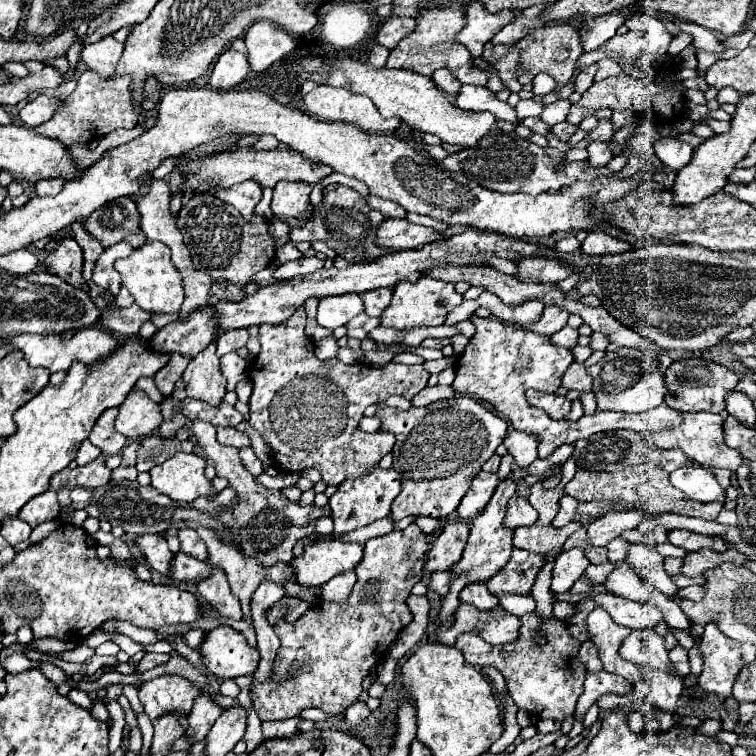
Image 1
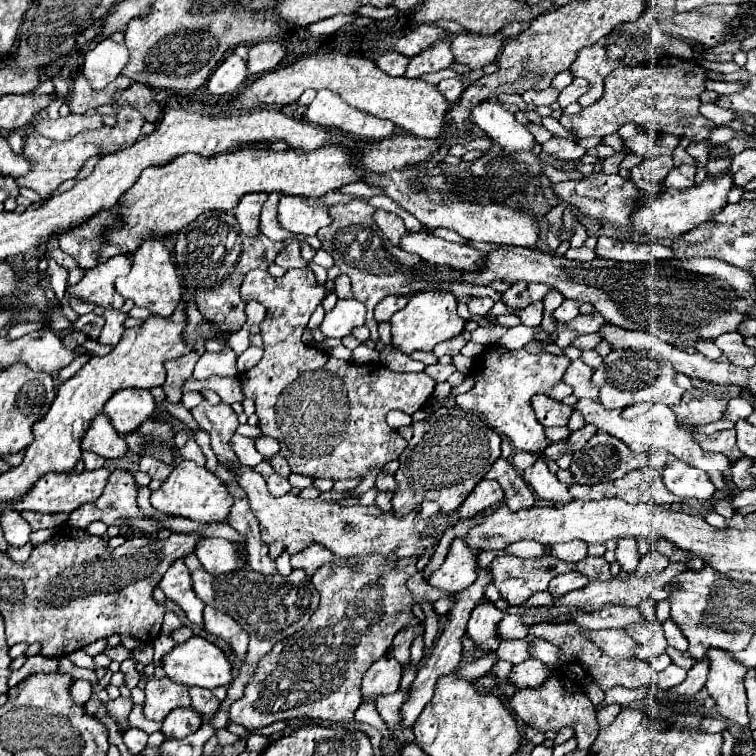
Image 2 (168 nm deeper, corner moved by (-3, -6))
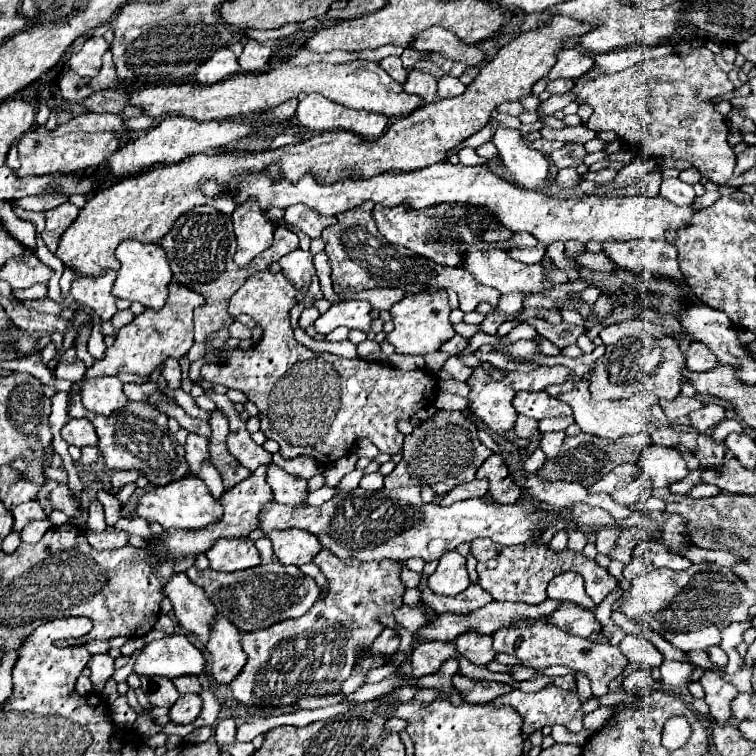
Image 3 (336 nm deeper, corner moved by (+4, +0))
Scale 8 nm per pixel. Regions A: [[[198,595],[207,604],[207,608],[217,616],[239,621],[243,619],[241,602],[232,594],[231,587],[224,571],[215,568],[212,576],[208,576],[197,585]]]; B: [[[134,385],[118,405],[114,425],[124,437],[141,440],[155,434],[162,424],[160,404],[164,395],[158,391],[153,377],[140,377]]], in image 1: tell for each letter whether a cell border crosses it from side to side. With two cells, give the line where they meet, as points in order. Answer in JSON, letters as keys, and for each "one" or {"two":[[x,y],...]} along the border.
{"A":"one","B":{"two":[[133,389],[139,388],[159,405]]}}

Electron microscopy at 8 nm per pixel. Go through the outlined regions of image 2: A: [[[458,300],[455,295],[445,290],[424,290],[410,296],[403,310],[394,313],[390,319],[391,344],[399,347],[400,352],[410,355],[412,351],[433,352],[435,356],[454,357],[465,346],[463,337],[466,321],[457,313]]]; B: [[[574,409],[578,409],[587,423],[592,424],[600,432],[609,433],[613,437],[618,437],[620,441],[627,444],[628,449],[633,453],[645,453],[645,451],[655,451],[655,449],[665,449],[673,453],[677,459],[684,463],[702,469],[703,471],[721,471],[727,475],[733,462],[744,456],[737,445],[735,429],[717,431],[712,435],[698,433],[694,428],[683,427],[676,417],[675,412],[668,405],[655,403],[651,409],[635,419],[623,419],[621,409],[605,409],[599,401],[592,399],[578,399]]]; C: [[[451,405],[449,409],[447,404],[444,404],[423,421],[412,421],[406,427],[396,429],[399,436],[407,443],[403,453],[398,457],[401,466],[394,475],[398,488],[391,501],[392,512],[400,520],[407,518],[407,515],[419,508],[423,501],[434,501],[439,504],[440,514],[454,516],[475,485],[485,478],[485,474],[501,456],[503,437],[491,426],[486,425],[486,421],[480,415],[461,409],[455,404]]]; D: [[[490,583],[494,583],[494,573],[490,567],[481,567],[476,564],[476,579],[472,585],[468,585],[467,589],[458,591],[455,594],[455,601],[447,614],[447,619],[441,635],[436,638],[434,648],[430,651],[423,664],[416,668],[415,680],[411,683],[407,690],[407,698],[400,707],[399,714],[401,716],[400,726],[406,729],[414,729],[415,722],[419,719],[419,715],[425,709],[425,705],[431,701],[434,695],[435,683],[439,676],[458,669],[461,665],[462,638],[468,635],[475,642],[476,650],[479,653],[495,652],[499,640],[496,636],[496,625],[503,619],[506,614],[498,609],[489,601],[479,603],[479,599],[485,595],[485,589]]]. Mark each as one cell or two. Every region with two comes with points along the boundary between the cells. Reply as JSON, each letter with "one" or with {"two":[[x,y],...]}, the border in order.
{"A":{"two":[[462,333],[439,342],[432,351]]},"B":{"two":[[695,431],[693,436],[703,448],[722,452],[732,462]]},"C":"one","D":{"two":[[479,603],[469,613],[465,628],[466,633]]}}

